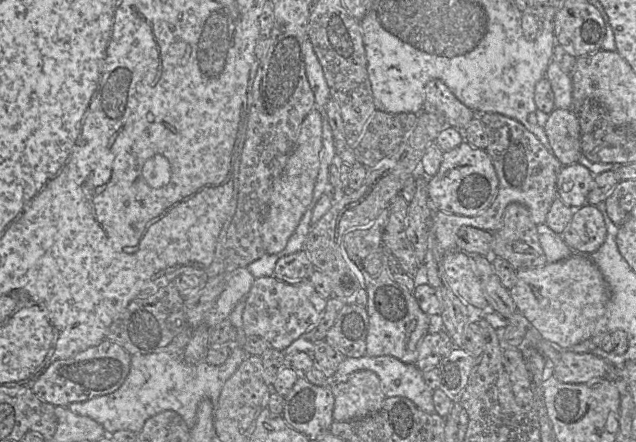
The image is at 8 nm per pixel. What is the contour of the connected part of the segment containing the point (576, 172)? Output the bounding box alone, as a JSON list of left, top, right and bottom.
[557,164,595,208]

